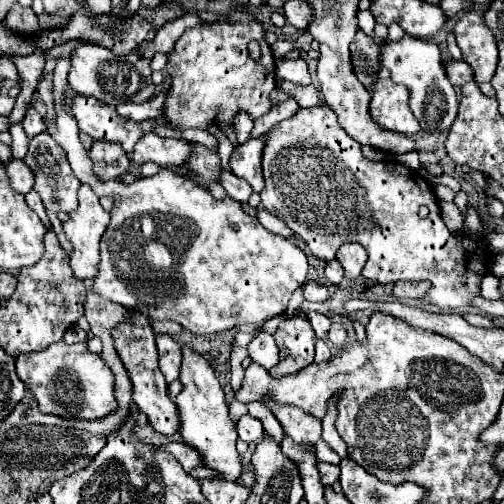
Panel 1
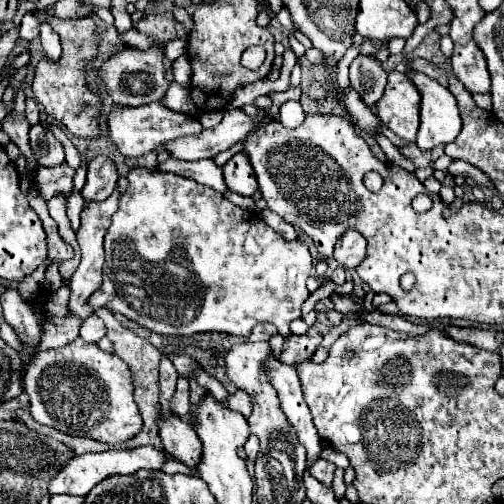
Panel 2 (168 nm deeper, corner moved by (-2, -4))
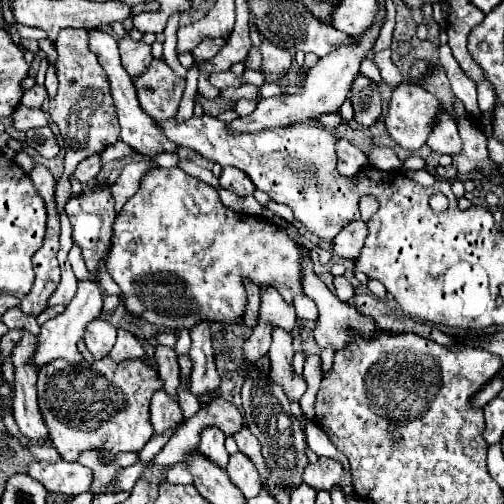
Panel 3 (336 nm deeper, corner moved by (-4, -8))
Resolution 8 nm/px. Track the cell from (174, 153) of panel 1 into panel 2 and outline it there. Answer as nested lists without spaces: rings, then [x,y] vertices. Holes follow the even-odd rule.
[[[227,106],[223,120],[215,128],[203,130],[197,136],[183,136],[179,140],[171,140],[171,144],[165,144],[163,148],[167,148],[173,158],[187,160],[187,162],[213,158],[215,154],[241,142],[265,118],[267,116],[249,116],[239,108]]]

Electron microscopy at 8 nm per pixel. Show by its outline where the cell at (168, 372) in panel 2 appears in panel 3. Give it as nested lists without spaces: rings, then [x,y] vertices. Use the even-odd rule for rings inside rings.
[[[163,388],[157,390],[151,398],[151,424],[155,434],[161,434],[167,428],[173,428],[181,420],[183,420],[183,410],[179,402],[175,402]]]

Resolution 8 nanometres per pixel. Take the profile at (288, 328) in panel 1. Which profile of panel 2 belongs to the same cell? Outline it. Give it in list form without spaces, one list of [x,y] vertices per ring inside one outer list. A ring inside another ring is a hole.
[[[313,326],[301,336],[291,334],[283,344],[281,362],[295,366],[295,364],[299,364],[303,360],[309,360],[319,344],[321,344],[321,332],[317,328],[313,328]]]

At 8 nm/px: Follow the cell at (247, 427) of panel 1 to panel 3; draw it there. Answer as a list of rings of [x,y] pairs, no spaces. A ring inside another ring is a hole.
[[[243,452],[231,454],[229,464],[227,464],[225,470],[227,470],[231,482],[245,494],[247,500],[261,492],[263,486],[261,486],[261,478],[259,478],[257,466]]]

